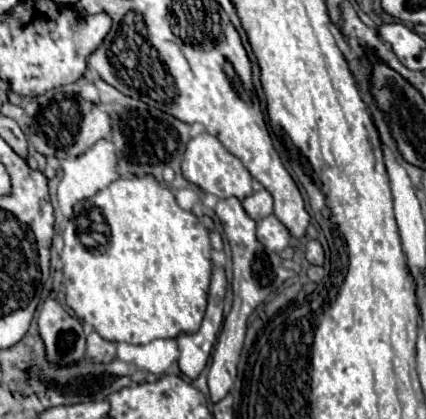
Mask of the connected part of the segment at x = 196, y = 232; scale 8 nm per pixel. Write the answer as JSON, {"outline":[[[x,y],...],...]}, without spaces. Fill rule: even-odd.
{"outline":[[[136,175],[132,179],[116,179],[110,183],[106,189],[98,191],[94,197],[84,199],[74,205],[74,217],[68,221],[68,225],[62,231],[64,237],[64,249],[60,253],[62,263],[64,263],[64,285],[66,285],[66,303],[72,307],[72,311],[88,325],[92,325],[100,337],[108,341],[124,341],[132,345],[144,345],[154,339],[170,339],[178,337],[180,333],[194,333],[202,319],[204,319],[204,309],[206,309],[206,295],[208,295],[208,285],[210,285],[210,275],[212,275],[212,261],[210,261],[210,237],[208,229],[196,219],[192,211],[184,211],[172,191],[164,185],[160,185],[152,175]]]}

